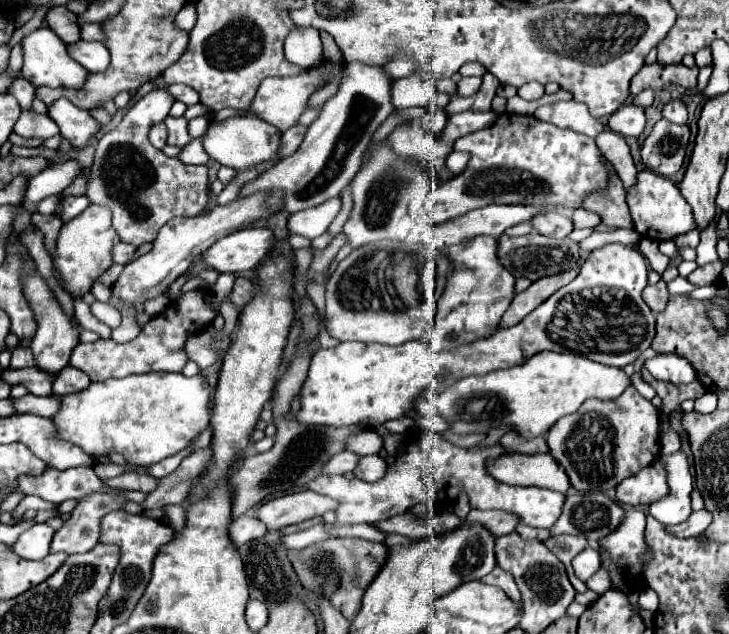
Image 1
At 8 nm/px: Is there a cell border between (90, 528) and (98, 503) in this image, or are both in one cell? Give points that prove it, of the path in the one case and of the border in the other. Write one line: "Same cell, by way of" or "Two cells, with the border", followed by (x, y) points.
Same cell, by way of (92, 514)

